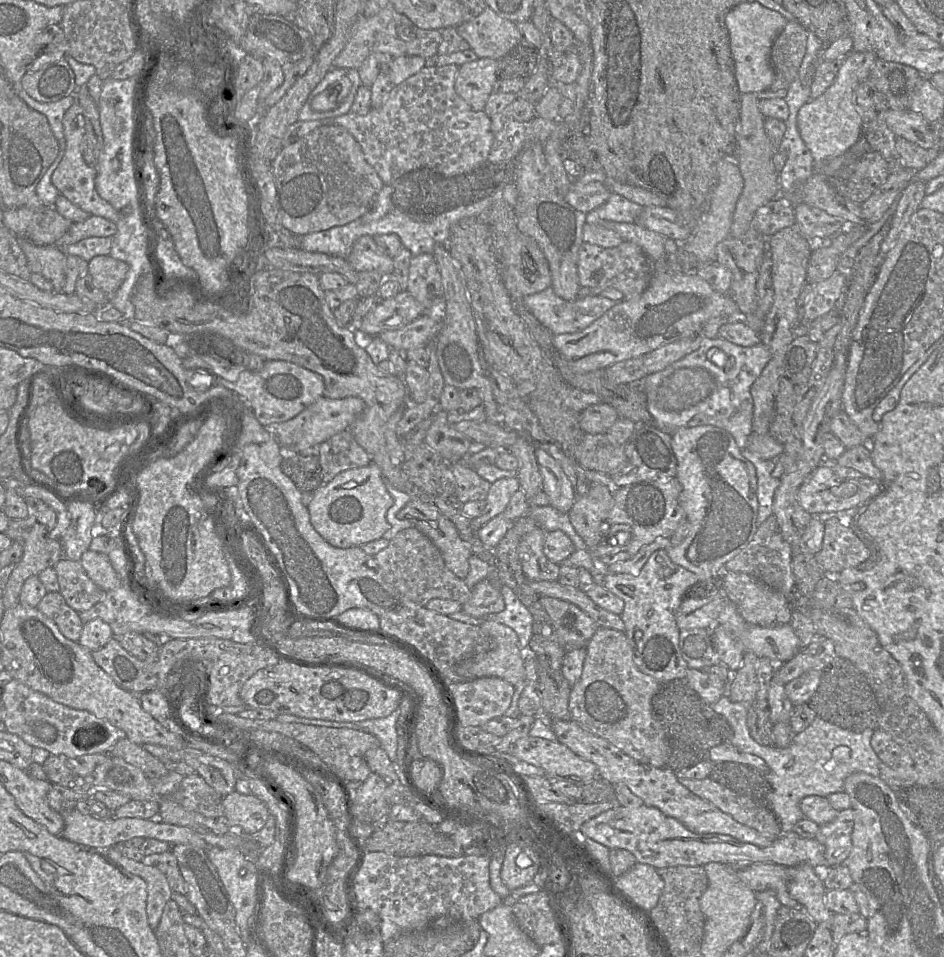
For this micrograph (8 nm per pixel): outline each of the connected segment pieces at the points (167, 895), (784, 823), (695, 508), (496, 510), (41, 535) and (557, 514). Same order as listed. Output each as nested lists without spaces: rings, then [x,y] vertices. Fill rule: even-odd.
[[[119,847],[107,849],[108,857],[127,872],[141,877],[147,883],[146,913],[150,927],[158,927],[165,904],[172,898],[172,889],[165,875],[156,867],[148,866],[122,855]]]
[[[724,695],[716,703],[710,705],[730,724],[733,730],[730,743],[742,752],[762,758],[769,767],[768,775],[765,775],[772,786],[772,791],[768,796],[768,807],[776,815],[782,834],[792,832],[795,824],[804,818],[800,809],[800,802],[803,798],[827,797],[832,793],[842,792],[845,779],[855,772],[864,772],[874,777],[879,776],[881,761],[871,746],[873,729],[867,728],[862,732],[854,732],[816,716],[809,727],[794,735],[788,747],[763,746],[750,735],[747,727],[747,704],[733,703]],[[838,746],[849,748],[850,756],[846,761],[837,761],[832,757],[832,751]]]
[[[713,425],[682,427],[672,434],[671,446],[677,460],[676,477],[682,485],[679,503],[689,523],[689,532],[678,545],[657,537],[625,561],[610,564],[608,573],[637,575],[650,555],[665,549],[672,562],[694,573],[700,582],[721,577],[725,564],[753,539],[758,523],[758,481],[755,466],[743,457],[733,436]]]
[[[516,476],[500,478],[491,483],[488,495],[485,499],[486,507],[483,513],[471,519],[474,529],[479,530],[484,524],[506,509],[512,495],[520,488]]]
[[[27,498],[28,516],[25,519],[10,520],[4,532],[13,542],[23,546],[23,556],[15,565],[6,583],[2,597],[5,610],[14,608],[20,603],[20,593],[24,582],[31,576],[38,576],[43,570],[54,567],[64,556],[60,540],[50,537],[57,524],[55,511],[37,498]]]
[[[548,505],[529,507],[528,514],[546,532],[561,530],[571,539],[576,549],[588,550],[587,545],[572,526],[568,513]]]

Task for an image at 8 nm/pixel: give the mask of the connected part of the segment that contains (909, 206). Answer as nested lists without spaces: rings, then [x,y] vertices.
[[[912,180],[901,192],[898,208],[891,221],[891,228],[881,244],[882,260],[896,244],[913,213],[920,208],[921,201],[926,195],[925,189],[926,182]]]

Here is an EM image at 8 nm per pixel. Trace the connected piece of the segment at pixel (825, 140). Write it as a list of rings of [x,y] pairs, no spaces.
[[[851,51],[832,85],[818,98],[807,101],[797,115],[797,127],[802,140],[810,150],[814,168],[818,163],[846,153],[862,136],[862,118],[858,112],[855,89],[869,78],[870,69],[877,57],[872,52]]]

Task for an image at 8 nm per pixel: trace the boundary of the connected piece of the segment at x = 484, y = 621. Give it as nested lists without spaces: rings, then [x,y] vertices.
[[[459,611],[449,615],[451,619],[464,623],[479,625],[481,630],[489,635],[493,640],[493,648],[484,654],[465,659],[456,665],[456,674],[464,680],[473,680],[482,677],[499,677],[512,685],[524,682],[526,679],[525,661],[519,648],[519,638],[516,632],[504,624],[487,618],[475,618],[464,611]]]

